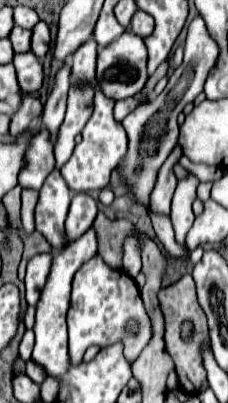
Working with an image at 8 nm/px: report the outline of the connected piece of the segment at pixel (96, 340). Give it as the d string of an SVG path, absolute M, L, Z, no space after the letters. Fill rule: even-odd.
M99 255L89 259L73 277L67 325L69 325L69 357L71 363L75 365L81 363L83 353L89 345L107 347L117 341L123 341L125 355L133 363L139 357L139 351L147 345L147 339L151 339L151 321L145 313L135 281L127 277L123 271L111 269ZM131 319L137 323L135 333L129 333L127 329L127 323Z

